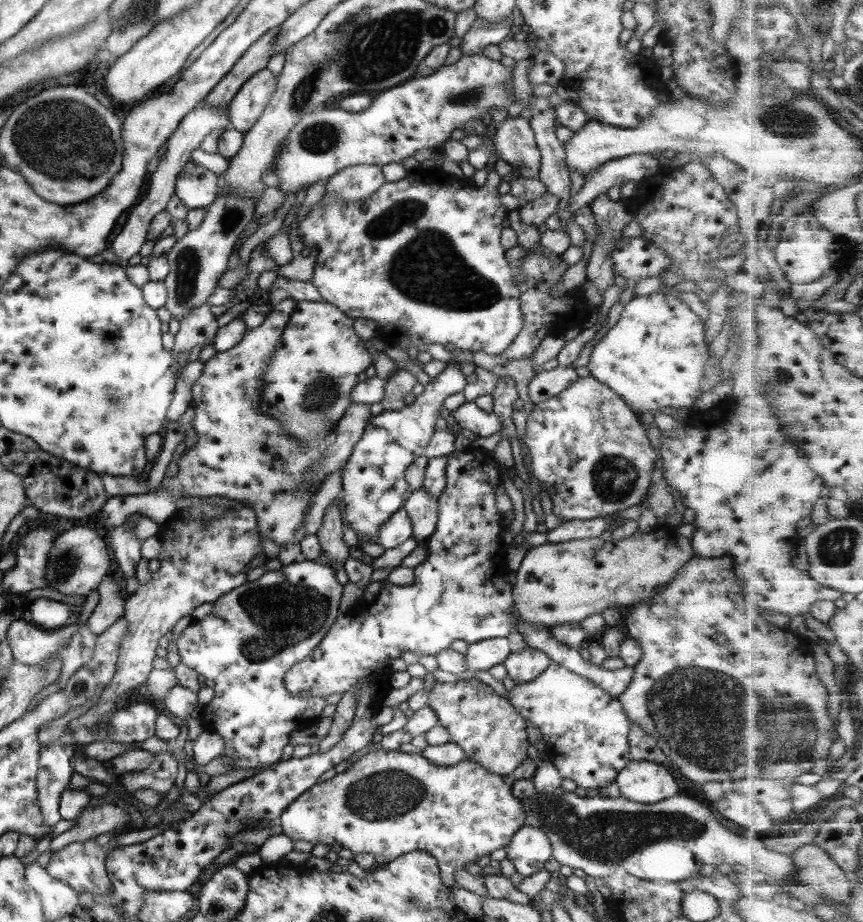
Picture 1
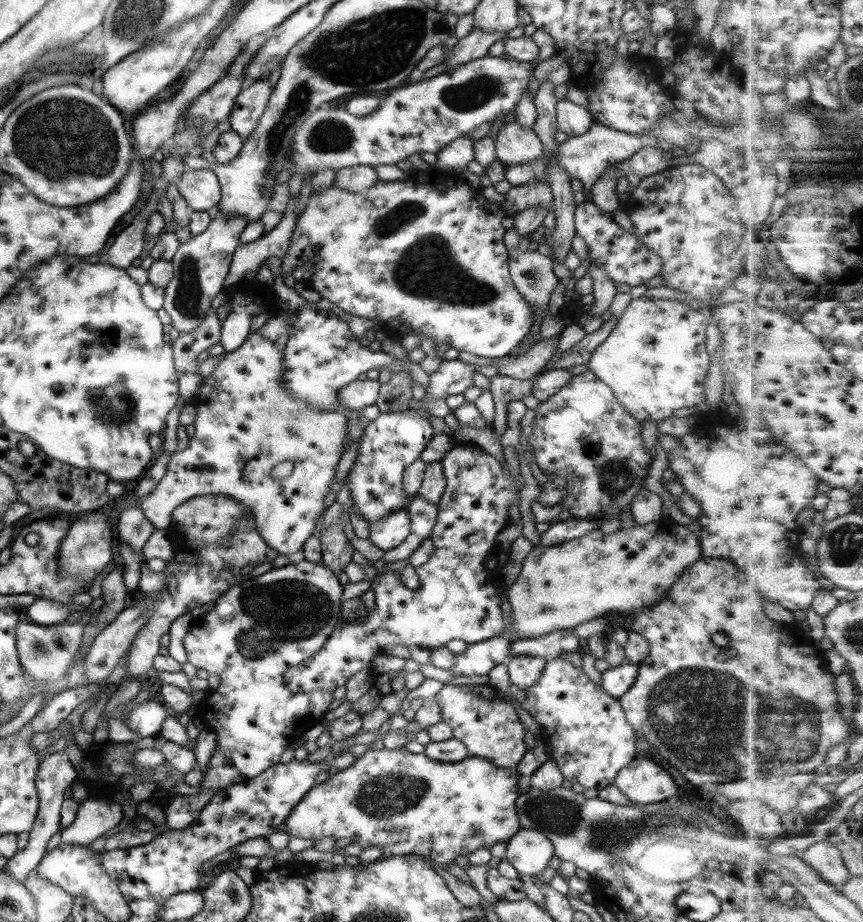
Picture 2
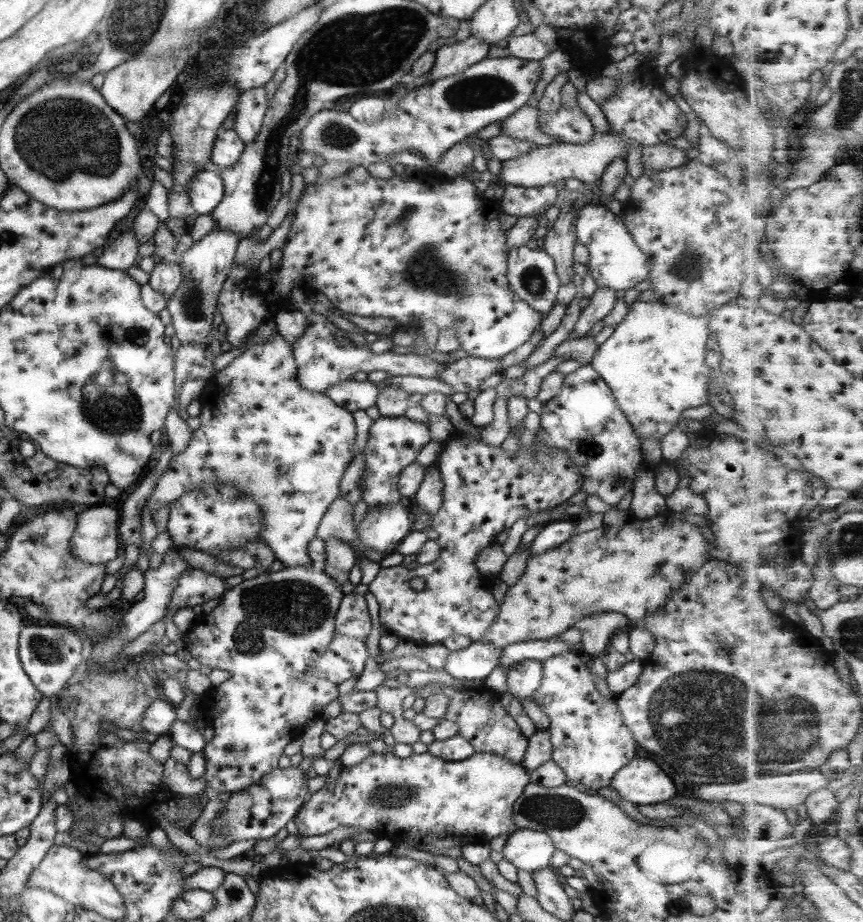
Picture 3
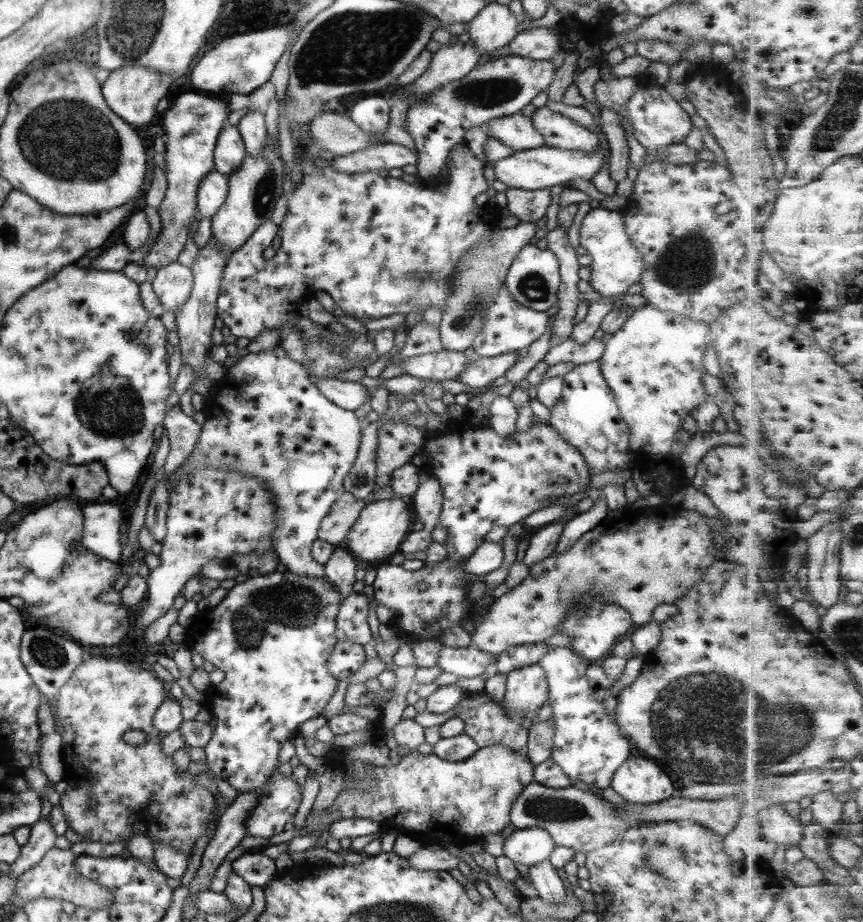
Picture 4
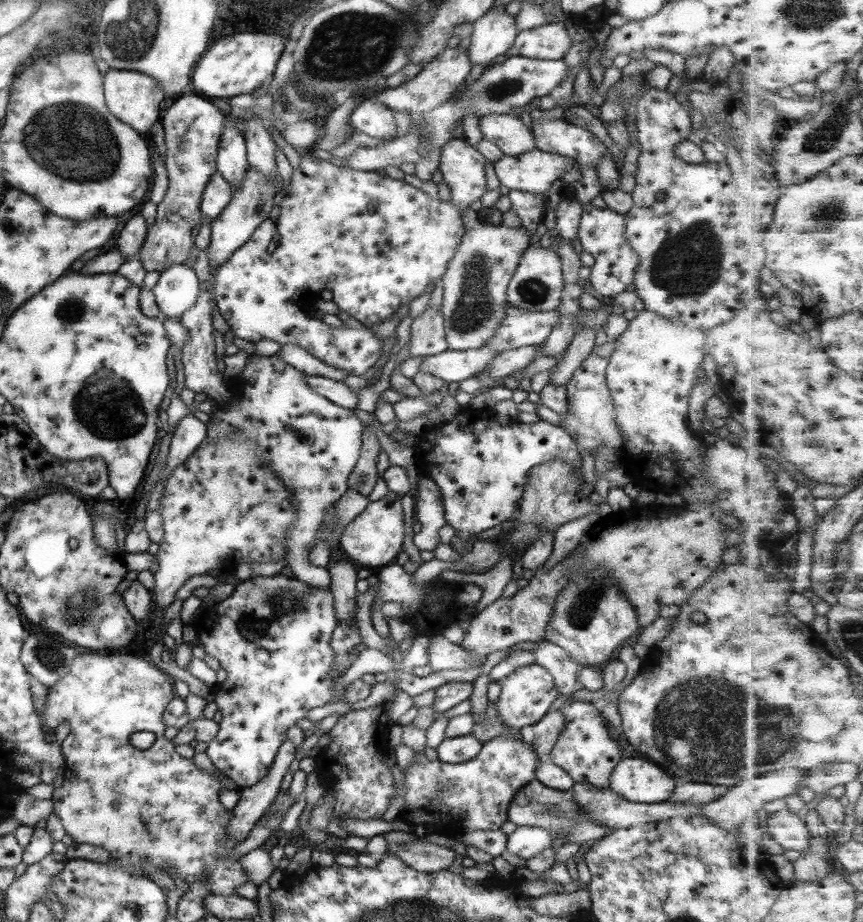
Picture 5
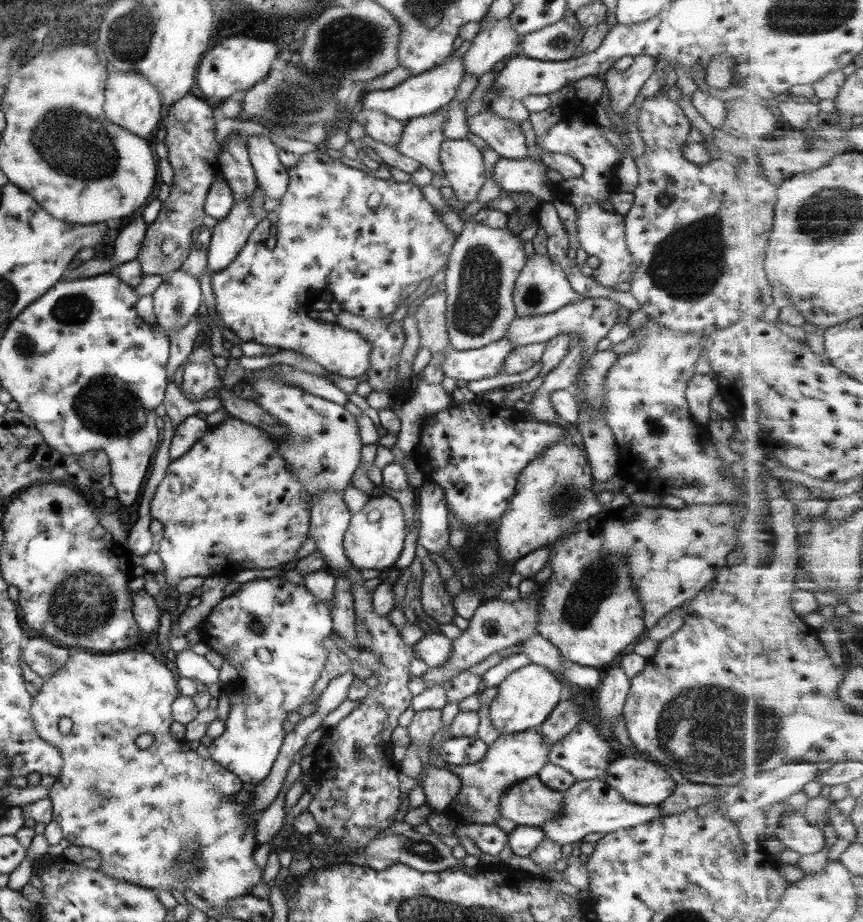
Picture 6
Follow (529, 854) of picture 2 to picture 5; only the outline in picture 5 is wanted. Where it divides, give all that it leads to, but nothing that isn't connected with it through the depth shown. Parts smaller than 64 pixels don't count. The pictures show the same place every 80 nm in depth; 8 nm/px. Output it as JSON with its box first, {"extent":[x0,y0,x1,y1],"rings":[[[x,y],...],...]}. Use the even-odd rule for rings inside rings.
{"extent":[506,826,556,860],"rings":[[[517,826],[506,836],[506,850],[518,858],[529,860],[544,848],[556,848],[553,834],[539,827]]]}

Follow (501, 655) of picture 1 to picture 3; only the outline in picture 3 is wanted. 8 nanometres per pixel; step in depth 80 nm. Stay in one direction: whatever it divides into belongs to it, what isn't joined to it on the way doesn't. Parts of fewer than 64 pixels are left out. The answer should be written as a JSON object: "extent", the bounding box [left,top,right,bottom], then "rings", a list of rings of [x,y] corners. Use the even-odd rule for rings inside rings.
{"extent":[442,642,501,680],"rings":[[[472,642],[461,650],[448,651],[442,669],[455,680],[482,680],[500,664],[501,653],[501,647],[488,642]]]}

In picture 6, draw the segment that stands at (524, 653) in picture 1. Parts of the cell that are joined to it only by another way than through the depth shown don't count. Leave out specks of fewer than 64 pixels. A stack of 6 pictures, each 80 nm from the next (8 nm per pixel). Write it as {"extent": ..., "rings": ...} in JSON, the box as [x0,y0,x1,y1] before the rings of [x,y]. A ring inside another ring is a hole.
{"extent":[489,662,565,734],"rings":[[[531,662],[510,672],[496,689],[496,697],[489,704],[489,720],[493,728],[501,734],[524,732],[530,727],[538,728],[559,702],[559,693],[565,692],[552,672]]]}

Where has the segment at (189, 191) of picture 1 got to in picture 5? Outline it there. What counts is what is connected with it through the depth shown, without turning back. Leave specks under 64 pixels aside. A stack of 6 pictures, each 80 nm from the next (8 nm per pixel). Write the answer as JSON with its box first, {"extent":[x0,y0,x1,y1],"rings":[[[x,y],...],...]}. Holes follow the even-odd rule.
{"extent":[200,171,231,219],"rings":[[[215,171],[206,180],[200,201],[200,213],[214,219],[225,208],[231,198],[230,184]]]}

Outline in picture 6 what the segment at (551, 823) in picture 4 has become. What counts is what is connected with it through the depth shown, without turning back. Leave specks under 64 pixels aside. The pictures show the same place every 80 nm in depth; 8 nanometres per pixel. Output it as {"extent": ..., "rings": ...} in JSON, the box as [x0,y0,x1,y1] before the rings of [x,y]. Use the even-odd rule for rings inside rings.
{"extent":[500,776,564,826],"rings":[[[537,776],[527,777],[521,782],[512,784],[501,797],[500,816],[511,823],[521,826],[542,826],[544,822],[556,818],[560,814],[560,808],[564,801],[562,791],[554,791],[546,787]]]}

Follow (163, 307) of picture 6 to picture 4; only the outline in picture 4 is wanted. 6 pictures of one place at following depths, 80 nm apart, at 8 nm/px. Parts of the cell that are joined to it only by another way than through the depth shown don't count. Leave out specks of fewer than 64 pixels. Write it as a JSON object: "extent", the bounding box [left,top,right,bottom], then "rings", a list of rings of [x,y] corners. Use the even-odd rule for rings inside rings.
{"extent":[150,261,191,311],"rings":[[[175,261],[156,269],[150,285],[166,311],[172,311],[185,300],[189,294],[191,277],[190,268]]]}

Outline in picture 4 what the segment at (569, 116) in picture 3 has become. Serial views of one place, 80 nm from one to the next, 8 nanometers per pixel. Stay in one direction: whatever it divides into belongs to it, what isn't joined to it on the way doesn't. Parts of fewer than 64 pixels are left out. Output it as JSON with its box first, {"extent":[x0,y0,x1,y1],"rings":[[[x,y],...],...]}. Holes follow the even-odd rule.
{"extent":[530,107,599,153],"rings":[[[546,107],[537,108],[530,119],[535,130],[543,137],[545,146],[586,153],[599,145],[597,135],[591,130]]]}

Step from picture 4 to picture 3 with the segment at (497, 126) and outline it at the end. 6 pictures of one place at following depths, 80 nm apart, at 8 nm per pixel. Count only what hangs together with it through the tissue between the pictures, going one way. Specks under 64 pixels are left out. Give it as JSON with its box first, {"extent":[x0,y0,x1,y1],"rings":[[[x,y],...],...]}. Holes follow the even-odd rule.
{"extent":[497,104,553,147],"rings":[[[529,104],[517,108],[511,116],[500,121],[499,128],[497,133],[505,133],[514,139],[535,143],[539,147],[553,144],[553,138],[539,130],[537,109],[531,108]]]}

